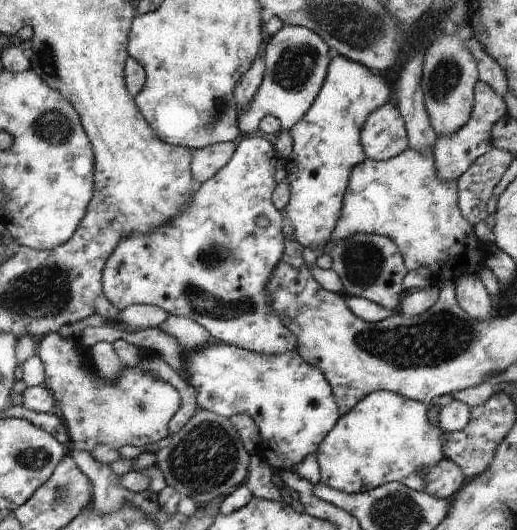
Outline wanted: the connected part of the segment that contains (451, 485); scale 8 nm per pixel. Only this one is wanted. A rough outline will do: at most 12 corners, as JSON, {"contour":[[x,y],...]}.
{"contour":[[444,458],[424,472],[423,492],[452,500],[466,483],[462,469]]}

